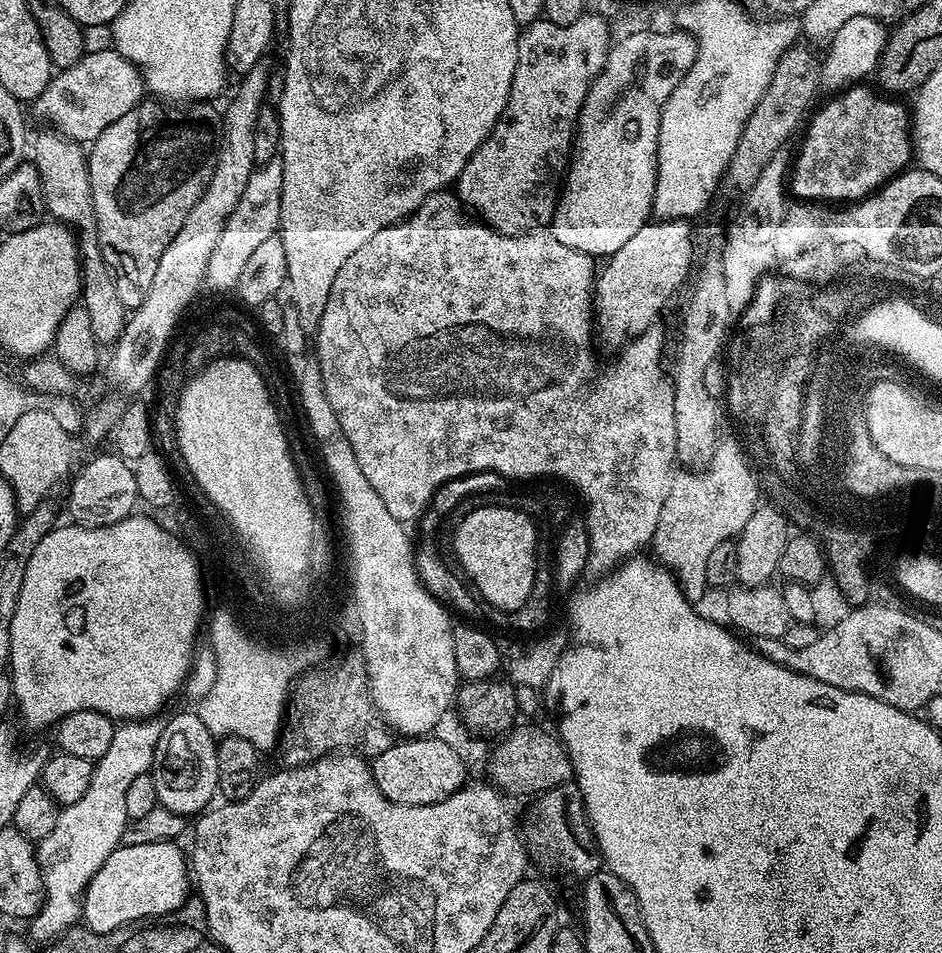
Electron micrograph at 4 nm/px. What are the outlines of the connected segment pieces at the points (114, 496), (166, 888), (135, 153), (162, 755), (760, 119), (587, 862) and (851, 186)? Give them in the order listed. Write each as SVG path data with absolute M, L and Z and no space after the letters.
M114 452L102 454L92 459L74 478L68 492L69 516L75 523L85 527L101 528L104 525L113 525L114 522L125 520L133 515L135 504L138 504L137 483L134 479L131 465L121 459Z
M166 840L113 850L98 874L90 878L84 892L83 927L95 932L113 932L125 924L164 918L167 912L175 914L190 896L190 864L185 849L183 852L178 845Z
M156 98L145 99L106 127L87 149L92 205L96 211L96 237L100 239L102 258L106 258L112 268L114 286L118 286L118 298L122 298L126 310L135 310L146 302L162 250L166 250L174 234L182 230L186 214L194 210L214 174L224 133L221 109L214 105L212 102L184 102L177 106Z
M195 711L167 717L162 738L154 750L150 773L156 791L157 805L187 818L203 813L218 796L217 737L206 730L206 722Z
M790 47L782 54L778 66L774 66L770 86L766 86L766 90L762 94L762 98L758 98L750 118L746 118L746 126L742 126L738 146L730 158L723 178L723 183L737 188L737 193L743 194L750 186L754 186L754 182L758 178L758 174L762 174L766 162L784 146L783 143L791 136L792 131L796 127L798 127L797 129L801 127L802 121L809 111L808 103L812 100L812 94L817 92L820 82L821 57L817 53L815 56L808 48L800 47Z
M564 783L537 795L532 802L528 817L525 820L523 817L522 820L524 847L528 850L529 861L535 867L537 864L544 872L565 872L568 876L580 876L579 878L587 878L601 871L602 857L596 846L596 837L592 835L592 825L588 823L588 817L584 814L584 799L580 797L580 789L571 783Z
M849 86L811 113L804 132L804 145L794 156L790 168L790 192L800 202L851 202L863 200L873 192L884 187L893 176L900 175L909 167L914 156L910 112L899 104L899 99L879 91L871 92L868 86Z

